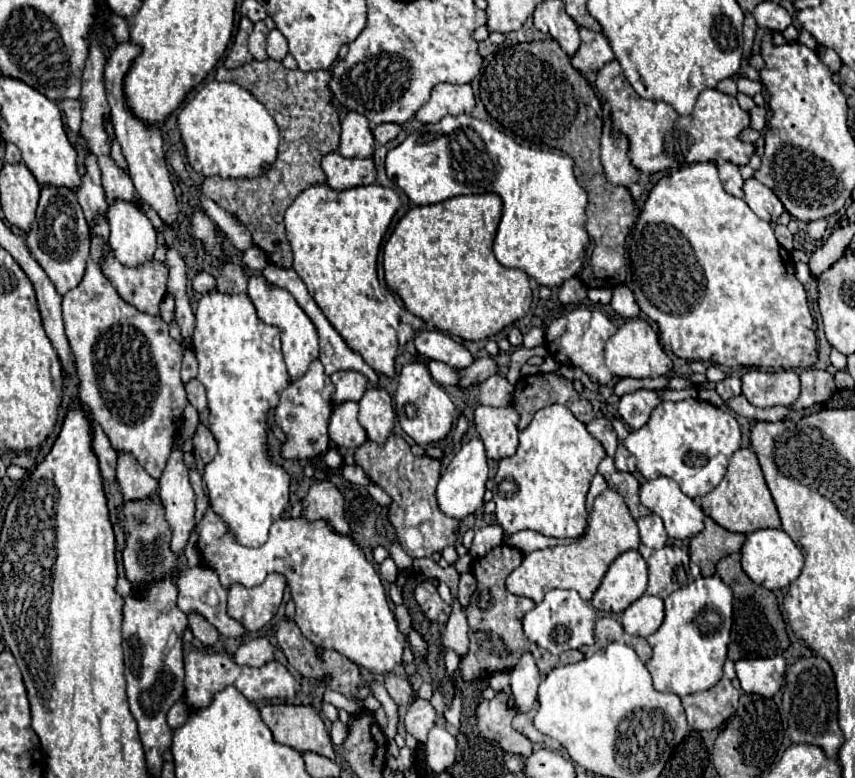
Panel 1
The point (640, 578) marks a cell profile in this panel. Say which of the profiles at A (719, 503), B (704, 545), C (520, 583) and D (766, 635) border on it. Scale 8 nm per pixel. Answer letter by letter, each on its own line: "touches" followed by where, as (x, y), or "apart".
A: apart
B: apart
C: touches (608, 568)
D: apart

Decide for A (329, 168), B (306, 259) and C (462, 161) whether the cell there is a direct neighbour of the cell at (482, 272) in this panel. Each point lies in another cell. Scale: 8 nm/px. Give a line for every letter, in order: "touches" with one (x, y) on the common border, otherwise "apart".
A: apart
B: touches (396, 295)
C: touches (496, 228)

